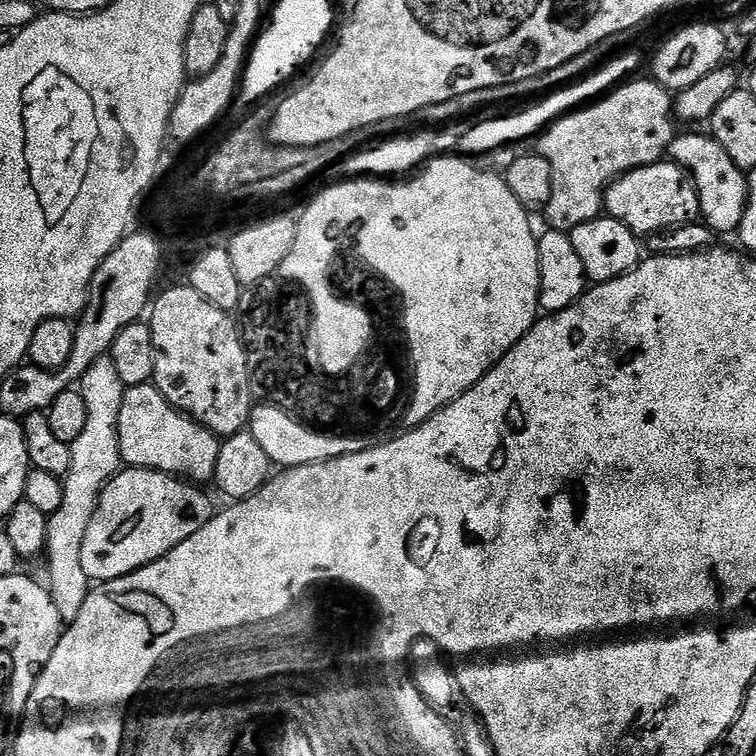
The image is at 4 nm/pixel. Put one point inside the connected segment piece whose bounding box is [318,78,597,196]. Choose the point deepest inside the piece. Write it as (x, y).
(396, 155)

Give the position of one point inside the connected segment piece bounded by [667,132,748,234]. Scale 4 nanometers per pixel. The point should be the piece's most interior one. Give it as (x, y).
(722, 188)

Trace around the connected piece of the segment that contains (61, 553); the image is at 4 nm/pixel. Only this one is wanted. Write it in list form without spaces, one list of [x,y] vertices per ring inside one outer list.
[[[111,358],[99,360],[86,372],[78,386],[86,404],[86,425],[81,437],[70,445],[71,464],[67,476],[63,477],[62,506],[58,506],[58,510],[48,517],[48,533],[44,543],[44,552],[48,556],[46,587],[66,626],[74,623],[78,614],[82,614],[82,606],[90,591],[90,581],[82,566],[82,542],[86,539],[90,518],[94,518],[102,490],[122,468],[118,414],[122,414],[122,398],[126,391]]]

